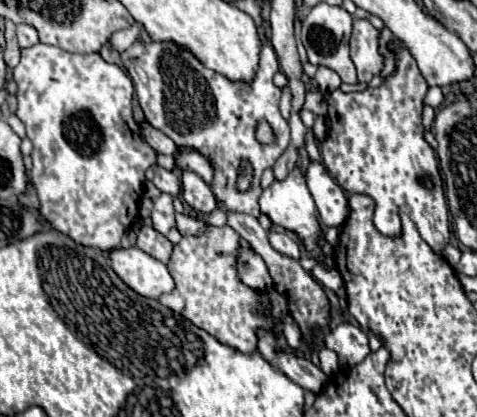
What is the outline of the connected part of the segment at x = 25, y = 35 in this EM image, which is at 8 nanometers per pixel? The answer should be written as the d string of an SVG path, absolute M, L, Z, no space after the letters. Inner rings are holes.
M18 24L18 44L20 48L30 48L38 42L36 28L30 24Z

